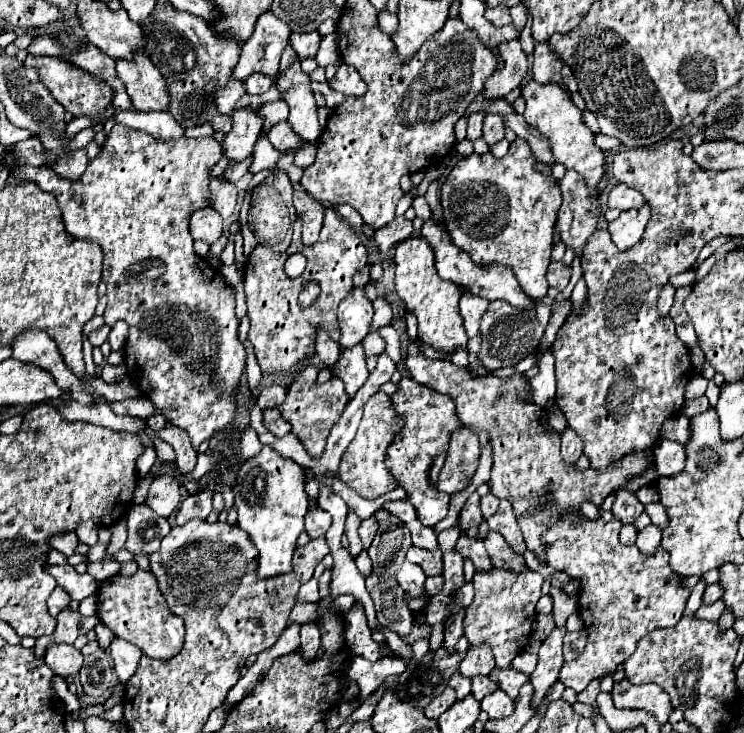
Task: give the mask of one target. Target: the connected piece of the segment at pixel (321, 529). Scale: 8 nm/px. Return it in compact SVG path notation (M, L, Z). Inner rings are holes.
M312 506L306 514L306 532L310 538L320 538L326 534L326 530L330 528L332 518L328 512L324 512L318 506Z

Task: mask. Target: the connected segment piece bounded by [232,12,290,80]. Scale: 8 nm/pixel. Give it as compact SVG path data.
M272 12L262 14L256 22L254 34L240 48L240 60L232 70L232 78L246 80L254 72L276 76L280 56L288 44L288 36L288 24L278 20Z

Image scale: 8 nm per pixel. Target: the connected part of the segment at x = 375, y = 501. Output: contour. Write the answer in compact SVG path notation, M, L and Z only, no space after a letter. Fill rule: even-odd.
M302 466L302 470L304 470L304 474L306 474L306 478L308 480L318 480L318 482L326 482L326 484L330 484L330 488L332 488L332 492L334 494L338 494L344 502L346 502L346 506L348 508L352 508L352 512L360 518L360 520L364 520L364 518L370 518L384 502L388 502L388 500L398 500L398 498L404 498L404 489L397 488L392 490L392 492L388 492L388 494L382 494L382 496L378 496L378 498L372 498L372 500L366 500L366 498L362 498L362 496L358 496L348 484L344 484L342 480L340 480L340 476L338 474L322 474L322 476L314 476L314 472L310 470L310 468L306 468L306 466Z

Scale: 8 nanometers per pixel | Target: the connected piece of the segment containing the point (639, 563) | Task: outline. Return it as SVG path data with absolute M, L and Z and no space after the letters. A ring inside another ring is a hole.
M582 514L576 516L574 520L566 520L562 524L556 524L550 528L542 538L546 542L546 562L556 568L566 572L570 578L580 578L580 606L581 617L584 626L588 631L588 644L584 652L572 660L564 662L560 670L560 682L576 692L582 692L590 680L602 678L608 674L614 674L622 664L628 660L628 656L634 654L640 638L650 634L656 628L668 628L674 626L684 612L686 600L690 596L690 590L678 586L676 574L672 574L668 566L668 552L658 548L654 554L640 554L636 546L620 546L618 542L618 532L620 532L620 522L612 518L610 522L590 522Z

